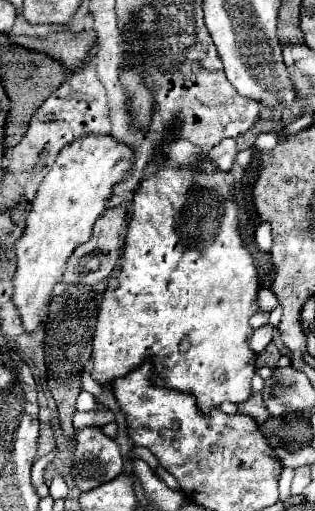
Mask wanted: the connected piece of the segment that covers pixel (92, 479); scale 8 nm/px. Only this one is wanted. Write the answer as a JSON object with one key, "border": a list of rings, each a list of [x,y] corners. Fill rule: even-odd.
{"border":[[[83,427],[77,431],[77,445],[73,455],[73,481],[81,491],[91,491],[123,471],[123,457],[119,445],[109,439],[101,427]]]}

